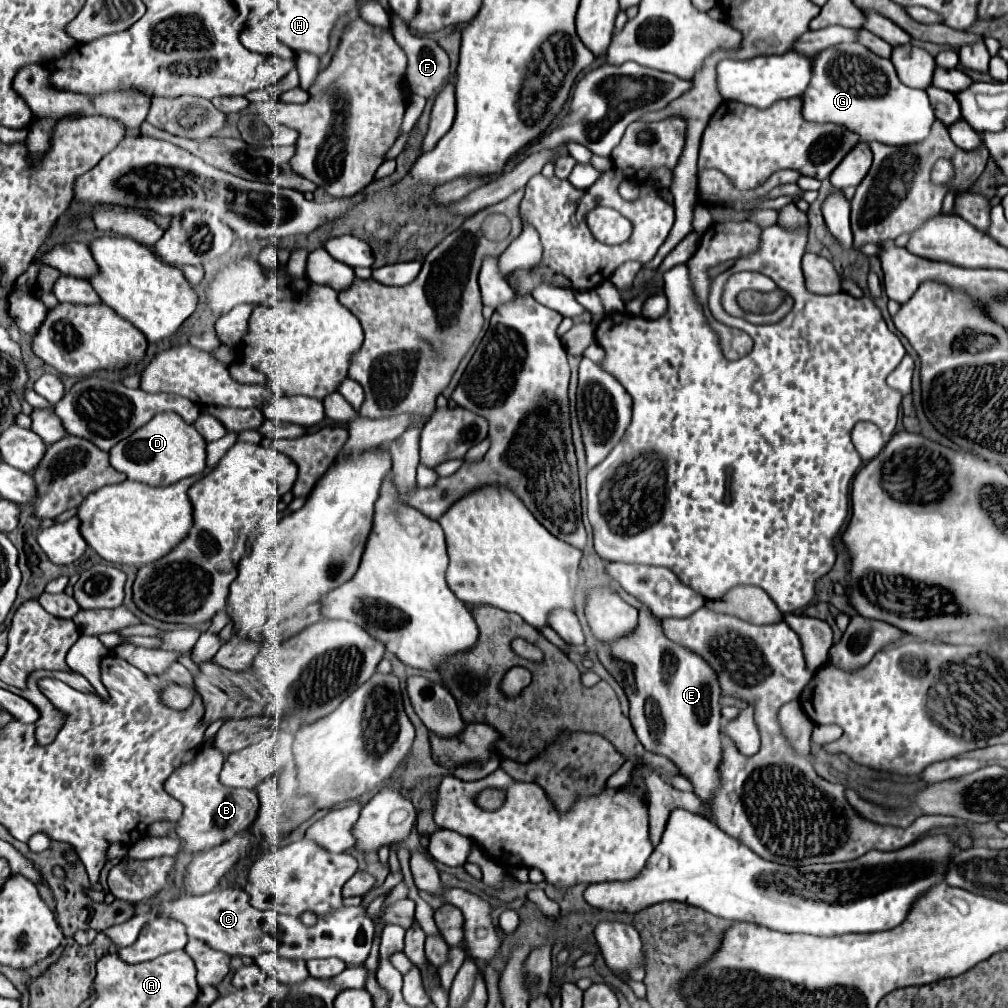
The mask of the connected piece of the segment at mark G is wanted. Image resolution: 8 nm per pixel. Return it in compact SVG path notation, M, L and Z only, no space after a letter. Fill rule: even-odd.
M839 44L823 50L813 58L815 68L811 82L803 94L803 116L811 122L835 122L843 124L845 128L857 132L863 142L881 142L891 146L905 146L923 142L927 134L931 132L935 118L935 108L931 106L931 100L925 90L915 90L905 86L891 60L879 58L871 50L867 50L863 44Z

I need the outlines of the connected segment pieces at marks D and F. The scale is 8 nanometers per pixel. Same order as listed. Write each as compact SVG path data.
M165 412L153 416L145 426L135 430L129 438L115 444L111 454L111 466L127 478L149 484L149 486L167 486L179 482L187 476L197 476L207 468L207 442L195 430L195 426L183 422L179 414Z
M391 16L393 36L395 42L403 48L407 54L407 82L409 90L413 84L413 94L419 94L423 98L437 96L451 80L451 64L447 52L431 38L419 38L413 36L407 26Z

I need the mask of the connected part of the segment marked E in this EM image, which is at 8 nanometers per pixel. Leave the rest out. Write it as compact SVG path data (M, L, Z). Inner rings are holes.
M641 606L639 624L631 636L613 642L611 646L607 646L607 650L599 650L599 660L623 686L631 704L629 718L633 730L645 750L653 750L671 758L679 766L681 774L691 780L691 784L695 786L695 794L709 804L719 784L717 768L721 762L721 686L715 670L711 670L711 666L707 666L707 662L703 662L703 658L699 658L699 654L695 654L693 650L685 650L669 640L663 634L661 620L651 614L647 606Z

